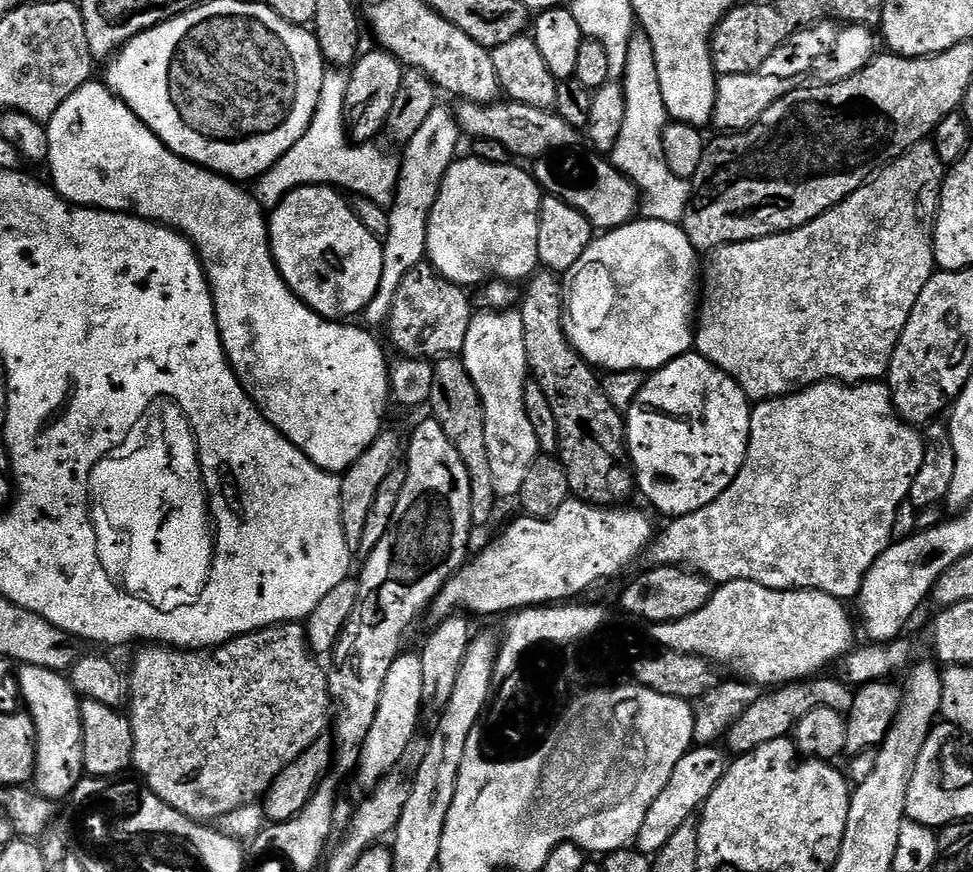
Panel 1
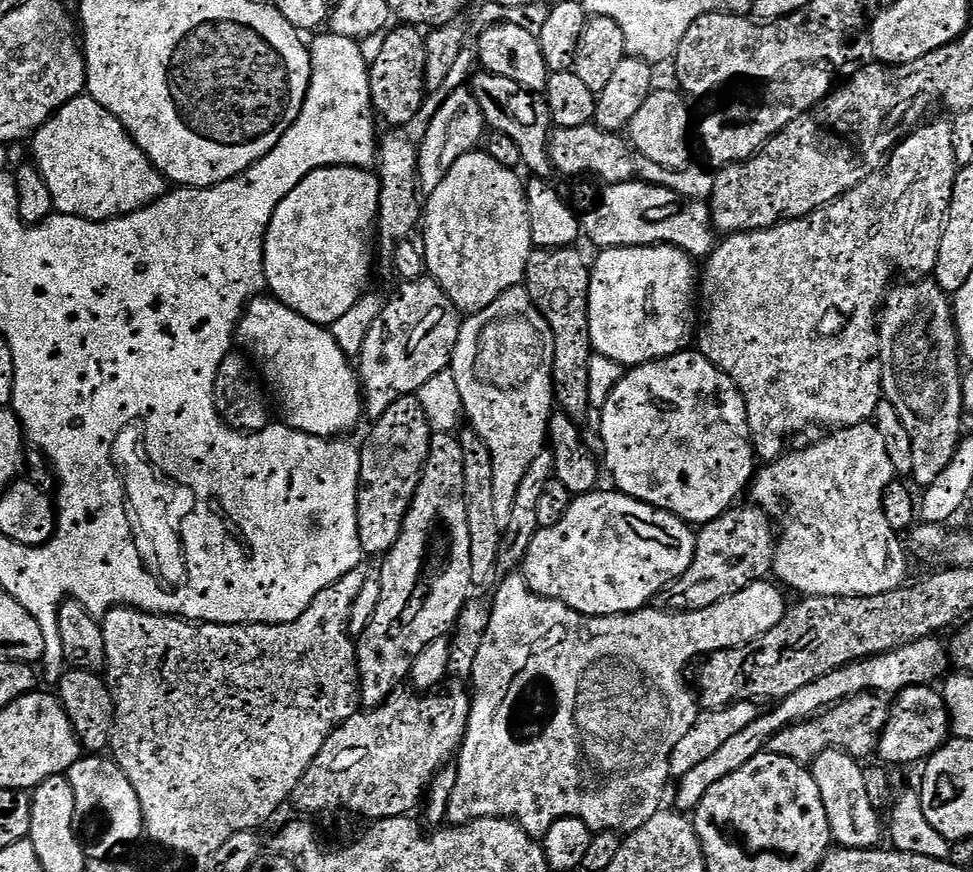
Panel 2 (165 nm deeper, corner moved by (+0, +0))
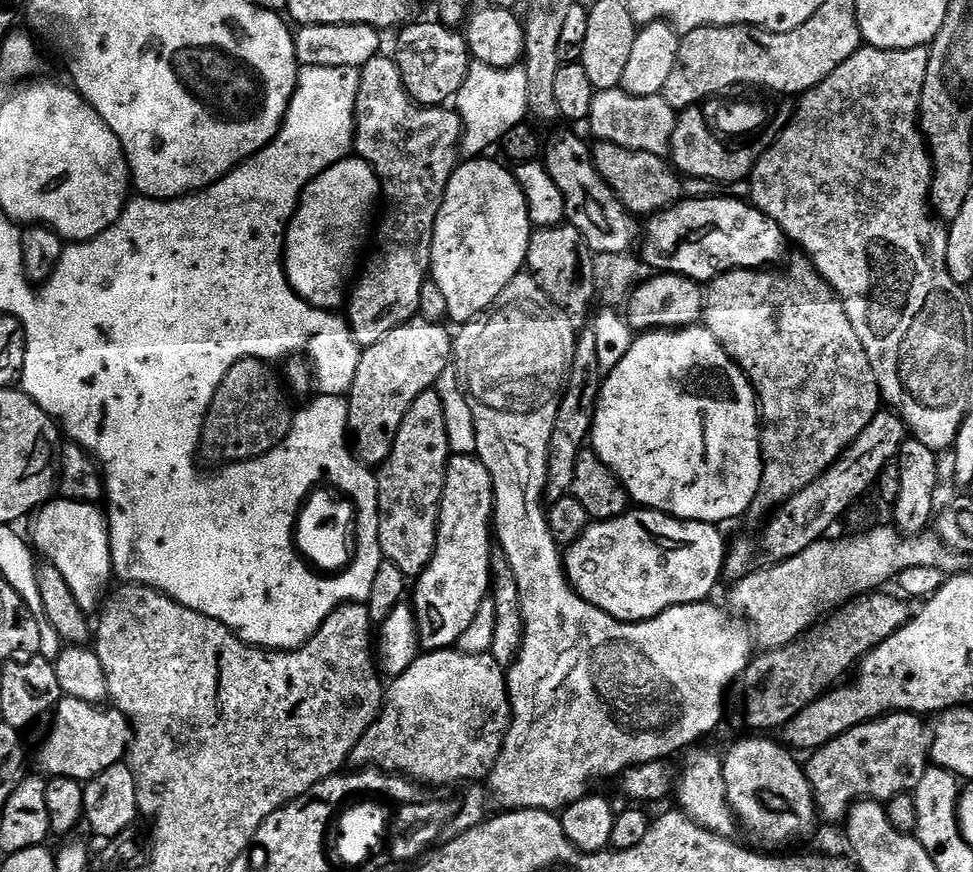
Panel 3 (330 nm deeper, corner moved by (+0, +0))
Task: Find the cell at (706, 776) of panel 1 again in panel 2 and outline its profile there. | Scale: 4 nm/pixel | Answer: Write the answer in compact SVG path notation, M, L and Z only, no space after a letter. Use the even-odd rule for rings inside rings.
M936 638L915 640L904 648L896 648L892 652L883 652L880 656L870 656L867 660L858 660L854 664L848 664L846 667L834 670L810 682L810 686L802 686L802 690L794 690L794 694L790 694L787 699L775 705L774 712L759 715L758 719L752 722L746 730L727 741L706 762L701 762L694 770L679 777L680 789L676 792L677 805L675 804L675 807L681 813L691 813L706 798L706 792L712 786L726 778L728 774L734 774L734 770L742 770L742 766L746 766L750 758L765 751L773 743L775 736L792 724L809 721L833 705L840 704L860 693L889 694L888 692L892 692L891 694L899 694L905 688L913 688L915 684L931 685L936 682L932 680L938 679L939 681L949 671L947 668L948 664L950 665L950 652L938 641L939 639Z

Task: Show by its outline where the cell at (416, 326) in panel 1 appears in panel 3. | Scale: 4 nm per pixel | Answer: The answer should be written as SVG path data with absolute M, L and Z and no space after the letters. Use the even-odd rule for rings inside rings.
M413 318L390 330L382 342L374 342L374 346L361 351L358 374L354 374L346 399L348 431L354 441L354 455L365 468L376 470L386 462L398 426L402 426L402 418L406 418L406 410L410 410L414 398L429 391L442 370L450 367L454 356L454 336L452 340L444 327L443 323Z

